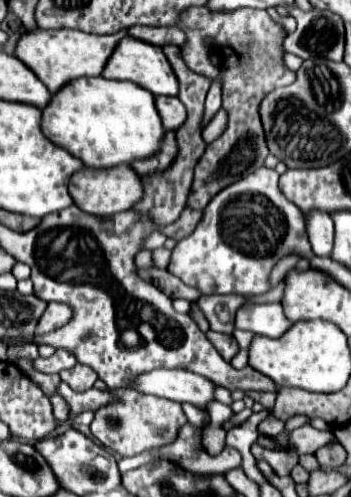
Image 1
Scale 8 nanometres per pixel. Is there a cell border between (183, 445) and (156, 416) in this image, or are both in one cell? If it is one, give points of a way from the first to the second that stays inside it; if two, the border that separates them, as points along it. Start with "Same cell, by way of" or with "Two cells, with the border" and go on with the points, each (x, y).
Two cells, with the border (124, 457), (134, 457), (138, 454), (149, 452), (151, 449), (159, 449), (160, 446), (171, 444), (176, 439), (180, 428), (188, 423)

